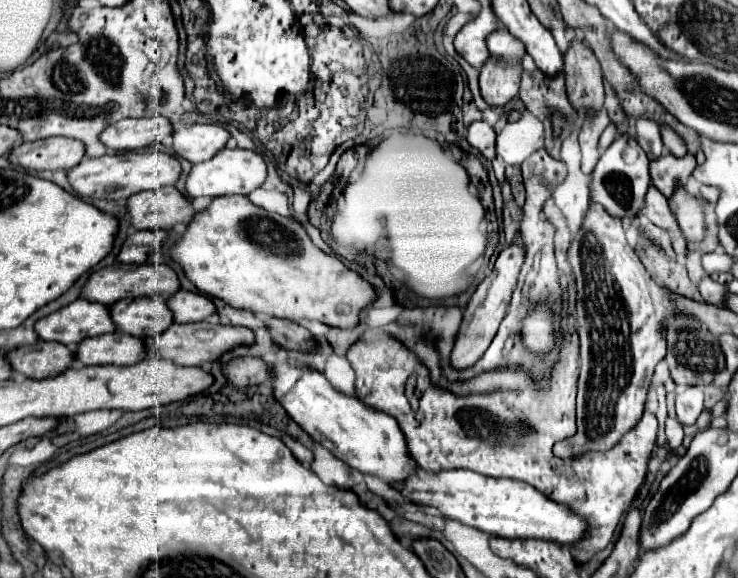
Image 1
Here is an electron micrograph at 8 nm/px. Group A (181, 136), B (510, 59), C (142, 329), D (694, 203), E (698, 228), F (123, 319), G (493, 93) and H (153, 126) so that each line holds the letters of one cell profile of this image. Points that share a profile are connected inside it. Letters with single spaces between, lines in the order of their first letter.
A
B G
C F
D E
H

